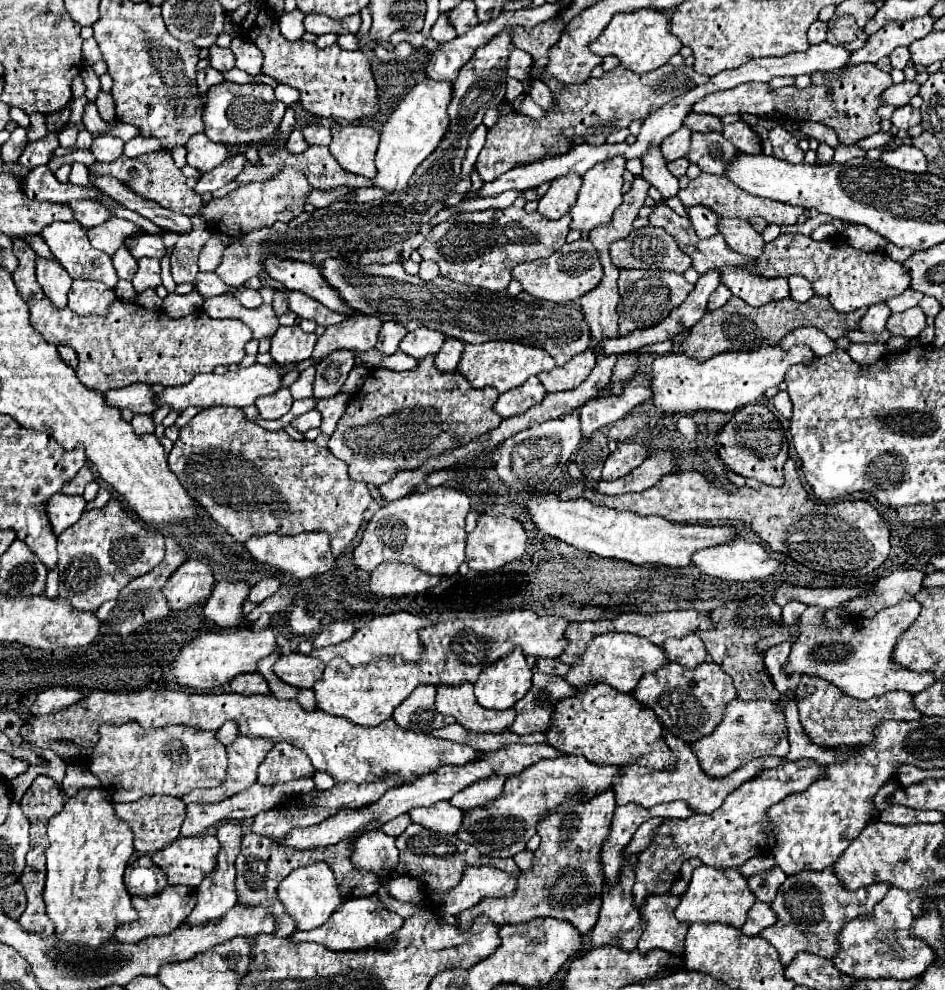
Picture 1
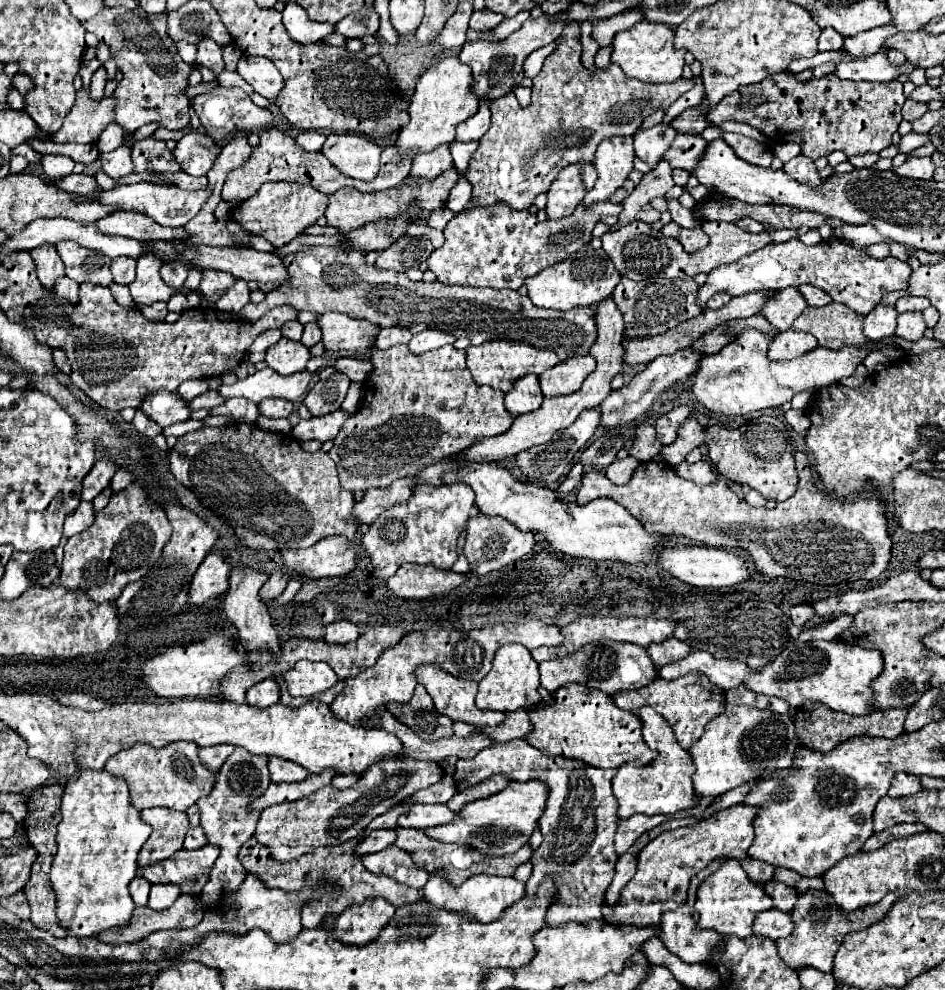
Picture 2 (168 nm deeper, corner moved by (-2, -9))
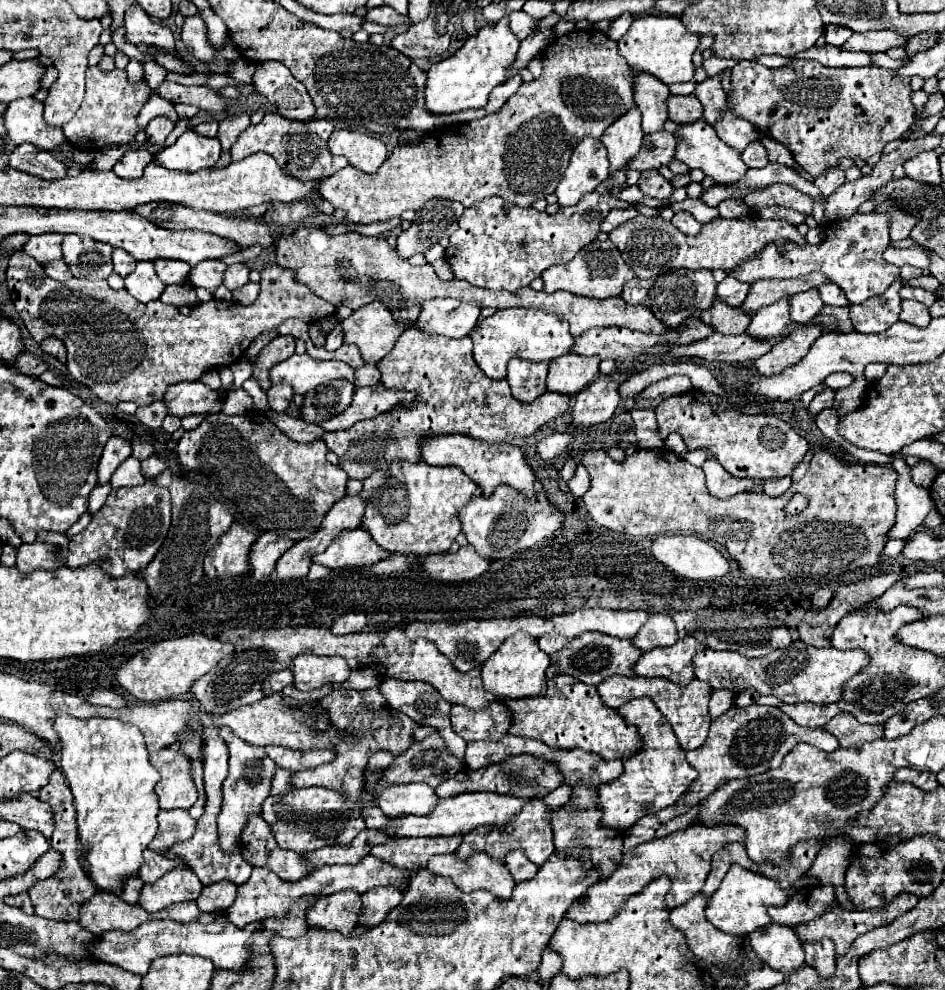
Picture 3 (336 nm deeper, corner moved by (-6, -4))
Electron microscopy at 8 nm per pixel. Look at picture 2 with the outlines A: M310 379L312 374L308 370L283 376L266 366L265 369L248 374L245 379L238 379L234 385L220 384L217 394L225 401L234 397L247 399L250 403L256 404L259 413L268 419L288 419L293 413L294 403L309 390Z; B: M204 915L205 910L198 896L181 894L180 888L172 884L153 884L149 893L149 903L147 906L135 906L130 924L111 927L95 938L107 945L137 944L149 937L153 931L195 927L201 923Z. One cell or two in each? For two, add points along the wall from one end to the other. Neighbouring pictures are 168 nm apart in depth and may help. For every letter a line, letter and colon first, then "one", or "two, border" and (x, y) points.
A: two, border (293, 403), (284, 398), (269, 397), (263, 399), (257, 405)
B: two, border (180, 893), (170, 906), (161, 910), (147, 906)

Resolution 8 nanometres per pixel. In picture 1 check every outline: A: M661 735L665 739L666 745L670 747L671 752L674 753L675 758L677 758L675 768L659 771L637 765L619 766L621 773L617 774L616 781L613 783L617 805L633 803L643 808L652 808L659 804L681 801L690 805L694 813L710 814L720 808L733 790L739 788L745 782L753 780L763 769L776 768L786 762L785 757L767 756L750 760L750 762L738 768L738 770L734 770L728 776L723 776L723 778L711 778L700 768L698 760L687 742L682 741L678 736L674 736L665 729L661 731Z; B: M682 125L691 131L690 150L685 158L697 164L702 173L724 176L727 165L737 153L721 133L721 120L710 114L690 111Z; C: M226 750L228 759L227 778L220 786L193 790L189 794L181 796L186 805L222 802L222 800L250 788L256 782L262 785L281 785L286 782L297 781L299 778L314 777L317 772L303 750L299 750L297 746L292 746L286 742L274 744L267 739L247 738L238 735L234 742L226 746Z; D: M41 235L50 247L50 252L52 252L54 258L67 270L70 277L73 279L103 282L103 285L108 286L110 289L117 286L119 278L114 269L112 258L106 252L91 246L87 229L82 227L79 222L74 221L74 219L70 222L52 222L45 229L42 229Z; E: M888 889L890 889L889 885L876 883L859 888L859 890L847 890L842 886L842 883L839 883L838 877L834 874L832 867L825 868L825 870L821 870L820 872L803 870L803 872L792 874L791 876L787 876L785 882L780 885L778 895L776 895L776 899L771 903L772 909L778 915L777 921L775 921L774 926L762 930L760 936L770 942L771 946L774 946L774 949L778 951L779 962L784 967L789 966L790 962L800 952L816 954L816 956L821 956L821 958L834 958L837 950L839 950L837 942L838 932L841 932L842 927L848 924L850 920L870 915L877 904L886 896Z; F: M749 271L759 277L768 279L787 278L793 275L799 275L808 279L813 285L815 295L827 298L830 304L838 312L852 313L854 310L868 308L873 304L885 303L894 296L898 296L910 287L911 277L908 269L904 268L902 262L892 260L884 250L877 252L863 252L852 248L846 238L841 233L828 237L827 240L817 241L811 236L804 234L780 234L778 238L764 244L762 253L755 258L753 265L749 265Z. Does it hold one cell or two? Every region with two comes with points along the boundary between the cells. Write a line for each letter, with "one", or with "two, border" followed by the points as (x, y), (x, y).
A: one
B: two, border (691, 132), (710, 130), (720, 132)
C: two, border (274, 744), (257, 768), (257, 781)
D: one
E: one
F: one

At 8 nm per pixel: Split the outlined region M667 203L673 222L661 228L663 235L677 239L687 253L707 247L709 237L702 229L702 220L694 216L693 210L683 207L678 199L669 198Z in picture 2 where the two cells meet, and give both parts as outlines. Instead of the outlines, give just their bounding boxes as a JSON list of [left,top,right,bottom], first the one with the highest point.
[[667,198,702,230],[661,222,710,253]]

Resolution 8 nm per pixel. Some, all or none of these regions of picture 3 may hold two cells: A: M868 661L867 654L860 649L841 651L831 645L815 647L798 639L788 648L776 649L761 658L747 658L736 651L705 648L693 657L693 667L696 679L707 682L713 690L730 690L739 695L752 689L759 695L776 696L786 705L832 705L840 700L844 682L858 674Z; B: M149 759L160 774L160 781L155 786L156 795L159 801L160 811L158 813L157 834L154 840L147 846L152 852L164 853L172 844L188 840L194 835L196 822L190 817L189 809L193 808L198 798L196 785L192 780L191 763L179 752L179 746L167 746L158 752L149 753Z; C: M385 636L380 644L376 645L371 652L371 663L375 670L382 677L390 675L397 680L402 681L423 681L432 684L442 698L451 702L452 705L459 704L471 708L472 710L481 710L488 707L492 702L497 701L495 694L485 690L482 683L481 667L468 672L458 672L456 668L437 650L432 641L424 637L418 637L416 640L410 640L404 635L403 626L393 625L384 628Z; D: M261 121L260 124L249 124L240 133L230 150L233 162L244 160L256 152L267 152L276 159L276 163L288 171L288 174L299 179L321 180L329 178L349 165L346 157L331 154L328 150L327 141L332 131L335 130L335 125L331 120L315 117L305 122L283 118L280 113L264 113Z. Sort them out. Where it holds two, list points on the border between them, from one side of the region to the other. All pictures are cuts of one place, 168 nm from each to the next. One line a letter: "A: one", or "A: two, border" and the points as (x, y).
A: one
B: two, border (160, 809), (180, 808), (188, 811)
C: one
D: two, border (306, 122), (306, 126), (311, 132), (327, 140)

